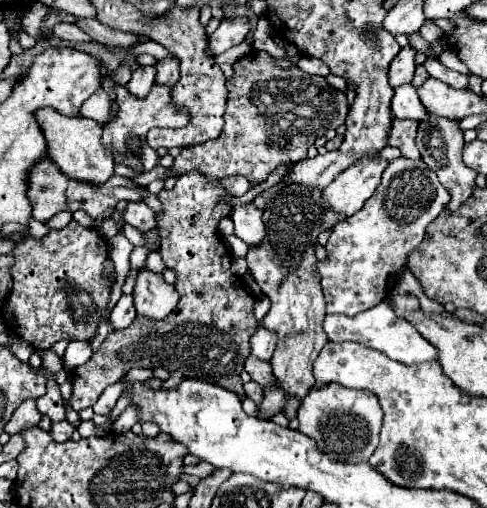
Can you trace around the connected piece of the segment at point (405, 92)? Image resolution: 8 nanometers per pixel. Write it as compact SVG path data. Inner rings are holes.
M400 85L394 89L392 115L398 119L414 119L414 121L422 121L428 117L428 111L422 105L414 85Z

